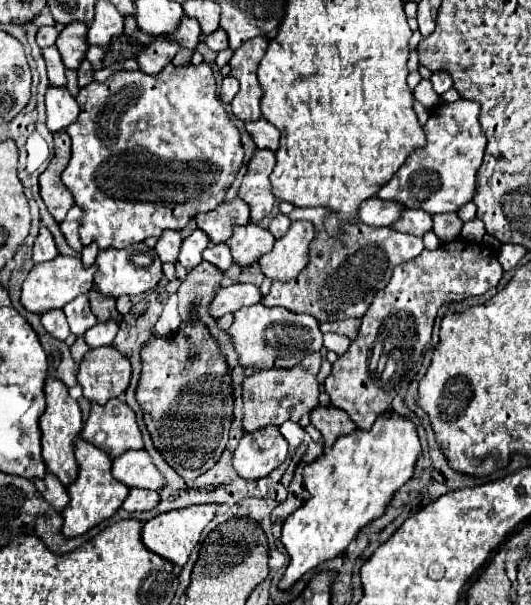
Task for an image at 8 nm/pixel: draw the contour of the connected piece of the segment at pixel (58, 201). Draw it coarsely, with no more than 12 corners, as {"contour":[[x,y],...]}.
{"contour":[[55,134],[55,154],[39,176],[41,198],[57,222],[75,204],[61,182],[69,136]]}

